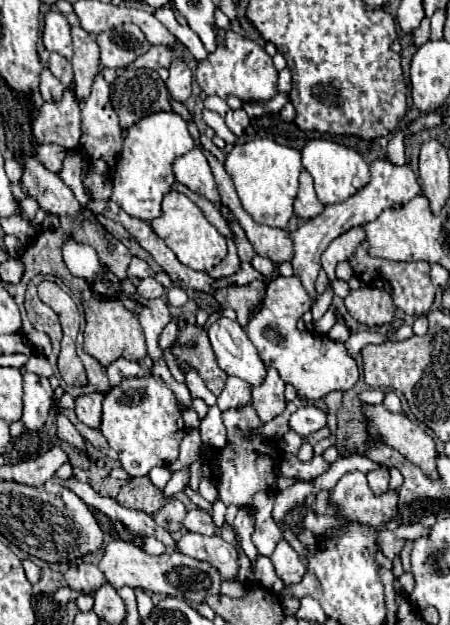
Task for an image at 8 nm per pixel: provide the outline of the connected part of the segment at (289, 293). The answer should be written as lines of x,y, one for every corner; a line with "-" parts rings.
277,276
267,286
263,308
251,318
247,326
247,336
255,344
261,360
275,368
283,382
291,384
303,400
319,400
333,390
349,390
359,378
359,368
355,360
347,356
343,344
333,342
327,336
297,330
297,320
307,310
311,310
311,304
313,302
297,276

